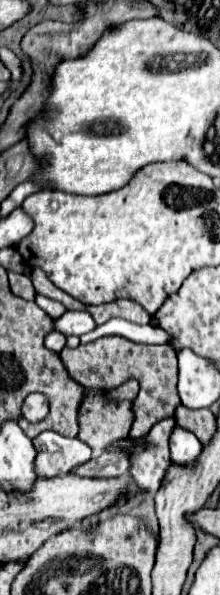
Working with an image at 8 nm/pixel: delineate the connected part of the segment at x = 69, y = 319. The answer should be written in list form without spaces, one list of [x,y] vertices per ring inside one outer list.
[[[66,310],[60,318],[54,320],[54,330],[70,336],[82,336],[86,332],[90,332],[96,326],[96,322],[92,320],[92,316],[88,312],[78,312],[78,310]]]

